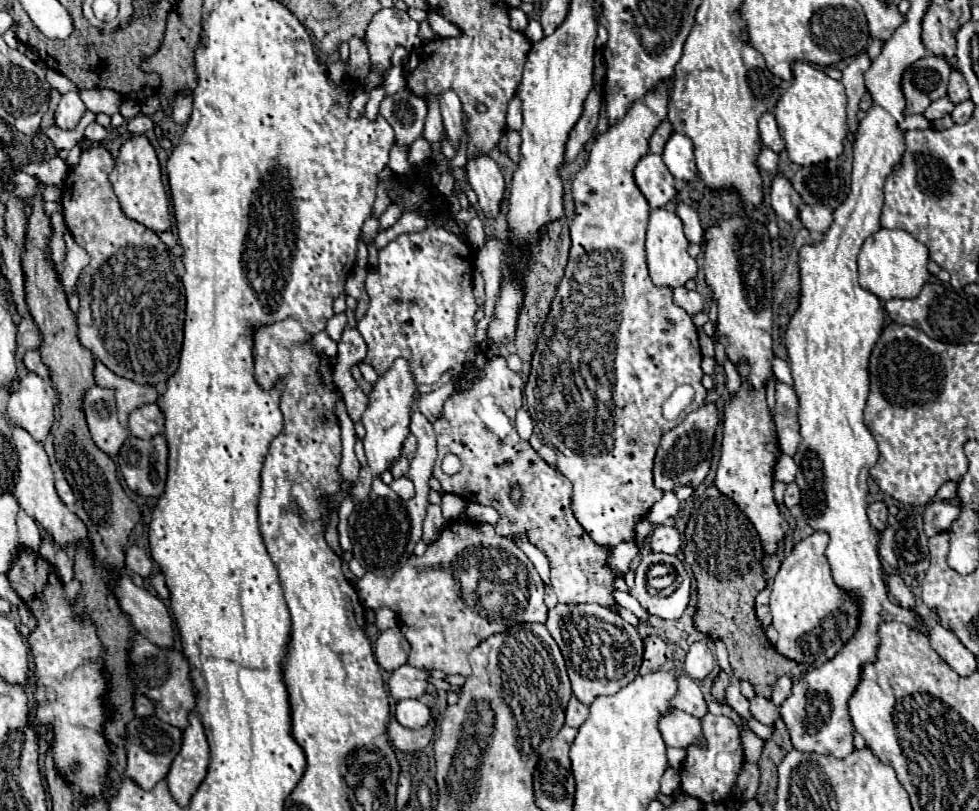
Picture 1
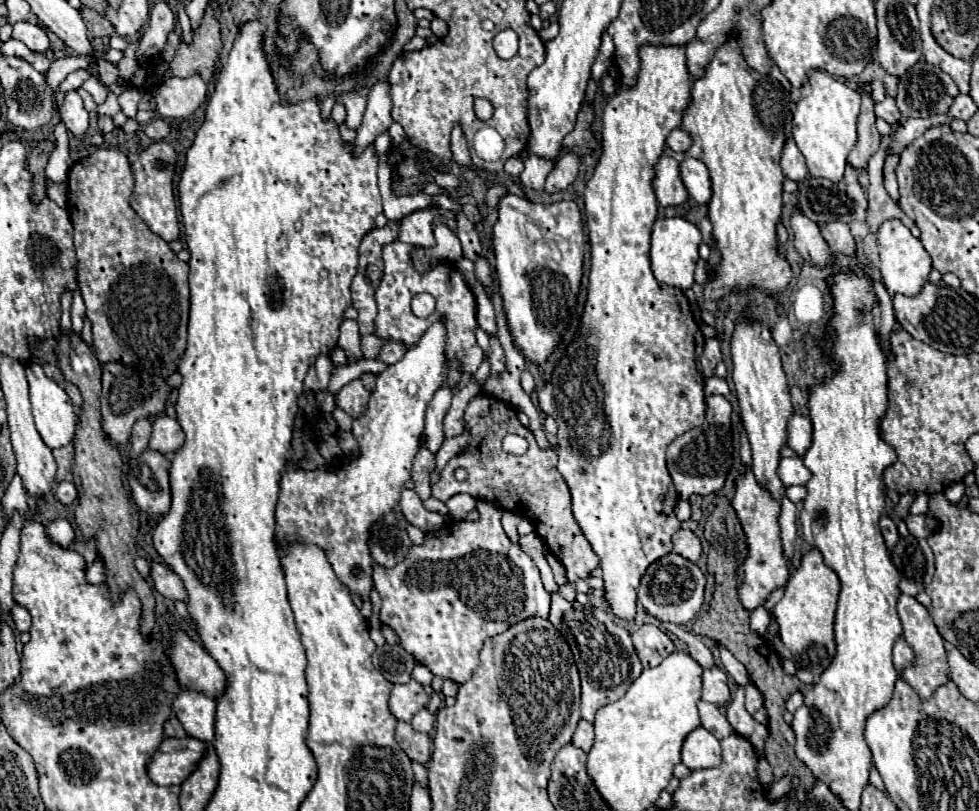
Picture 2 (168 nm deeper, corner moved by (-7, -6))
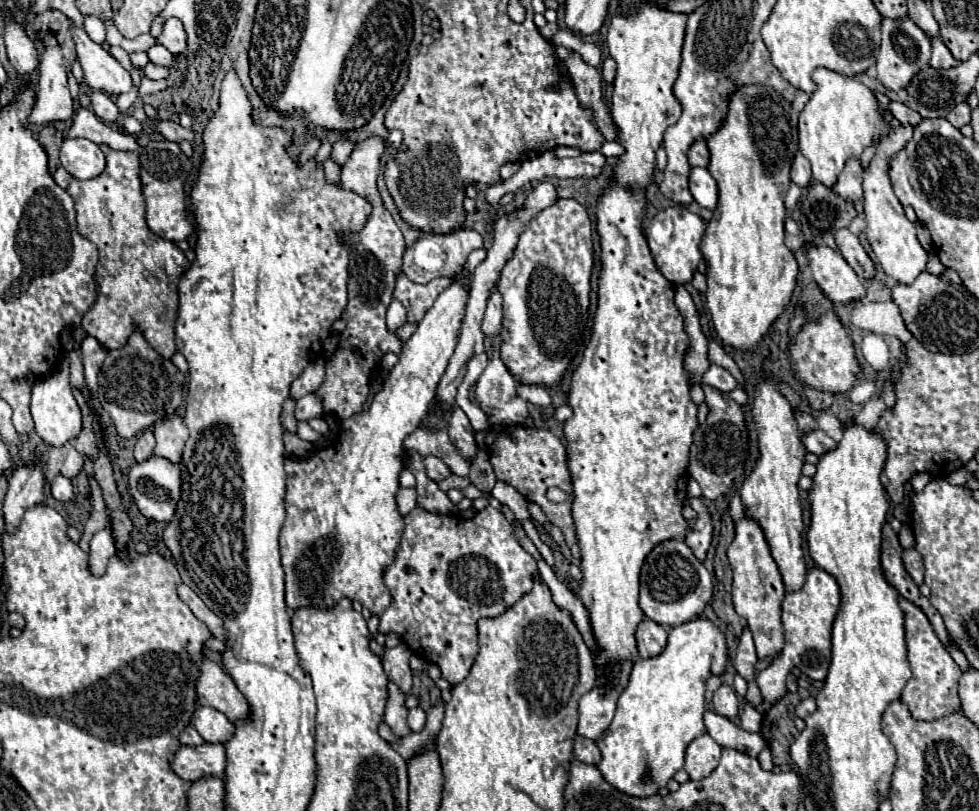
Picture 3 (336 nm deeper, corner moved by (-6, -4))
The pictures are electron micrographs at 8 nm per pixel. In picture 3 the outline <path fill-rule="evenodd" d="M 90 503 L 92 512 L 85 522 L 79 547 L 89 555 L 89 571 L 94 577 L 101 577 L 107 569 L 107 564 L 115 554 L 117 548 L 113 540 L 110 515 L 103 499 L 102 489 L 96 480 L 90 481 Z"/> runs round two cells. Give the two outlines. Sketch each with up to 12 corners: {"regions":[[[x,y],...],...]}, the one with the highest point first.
{"regions":[[[90,481],[91,516],[78,543],[90,551],[93,535],[110,524],[101,487]],[[112,529],[93,535],[89,571],[101,577],[117,548]]]}

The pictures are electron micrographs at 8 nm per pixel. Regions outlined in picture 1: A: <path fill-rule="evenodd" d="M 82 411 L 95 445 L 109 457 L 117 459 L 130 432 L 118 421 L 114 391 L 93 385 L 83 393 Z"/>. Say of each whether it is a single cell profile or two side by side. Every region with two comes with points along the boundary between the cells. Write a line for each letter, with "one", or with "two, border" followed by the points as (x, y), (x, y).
A: one

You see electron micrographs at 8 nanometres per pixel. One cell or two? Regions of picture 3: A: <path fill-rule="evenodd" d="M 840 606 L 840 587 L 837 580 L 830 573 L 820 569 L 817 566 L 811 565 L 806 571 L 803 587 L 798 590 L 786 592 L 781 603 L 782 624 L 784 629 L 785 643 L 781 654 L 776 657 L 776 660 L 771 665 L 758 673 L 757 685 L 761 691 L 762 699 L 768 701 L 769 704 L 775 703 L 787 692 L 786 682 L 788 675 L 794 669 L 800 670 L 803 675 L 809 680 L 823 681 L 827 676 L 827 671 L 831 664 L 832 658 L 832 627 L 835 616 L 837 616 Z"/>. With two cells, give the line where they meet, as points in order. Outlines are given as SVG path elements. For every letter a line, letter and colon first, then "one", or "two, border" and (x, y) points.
A: one

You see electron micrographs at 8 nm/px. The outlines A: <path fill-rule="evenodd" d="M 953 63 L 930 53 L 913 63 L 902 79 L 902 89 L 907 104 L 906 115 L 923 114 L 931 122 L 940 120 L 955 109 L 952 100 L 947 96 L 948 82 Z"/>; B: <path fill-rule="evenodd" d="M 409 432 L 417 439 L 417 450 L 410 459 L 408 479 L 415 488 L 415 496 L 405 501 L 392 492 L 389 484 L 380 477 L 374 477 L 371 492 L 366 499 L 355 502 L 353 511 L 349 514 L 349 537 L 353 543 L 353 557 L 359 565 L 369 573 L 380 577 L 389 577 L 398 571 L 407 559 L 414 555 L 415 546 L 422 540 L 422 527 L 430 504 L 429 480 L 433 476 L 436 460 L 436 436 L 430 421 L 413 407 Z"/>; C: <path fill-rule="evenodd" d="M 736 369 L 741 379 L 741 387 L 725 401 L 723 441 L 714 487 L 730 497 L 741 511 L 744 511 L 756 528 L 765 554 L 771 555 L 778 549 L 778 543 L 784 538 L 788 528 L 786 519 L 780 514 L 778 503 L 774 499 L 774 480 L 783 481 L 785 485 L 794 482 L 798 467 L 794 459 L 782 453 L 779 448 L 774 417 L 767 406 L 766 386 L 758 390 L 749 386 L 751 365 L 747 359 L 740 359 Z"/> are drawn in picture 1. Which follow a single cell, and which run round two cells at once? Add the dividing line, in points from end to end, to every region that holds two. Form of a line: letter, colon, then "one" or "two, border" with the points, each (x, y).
A: two, border (946, 96), (936, 98), (921, 113)
B: one
C: two, border (781, 451), (774, 463), (774, 479)

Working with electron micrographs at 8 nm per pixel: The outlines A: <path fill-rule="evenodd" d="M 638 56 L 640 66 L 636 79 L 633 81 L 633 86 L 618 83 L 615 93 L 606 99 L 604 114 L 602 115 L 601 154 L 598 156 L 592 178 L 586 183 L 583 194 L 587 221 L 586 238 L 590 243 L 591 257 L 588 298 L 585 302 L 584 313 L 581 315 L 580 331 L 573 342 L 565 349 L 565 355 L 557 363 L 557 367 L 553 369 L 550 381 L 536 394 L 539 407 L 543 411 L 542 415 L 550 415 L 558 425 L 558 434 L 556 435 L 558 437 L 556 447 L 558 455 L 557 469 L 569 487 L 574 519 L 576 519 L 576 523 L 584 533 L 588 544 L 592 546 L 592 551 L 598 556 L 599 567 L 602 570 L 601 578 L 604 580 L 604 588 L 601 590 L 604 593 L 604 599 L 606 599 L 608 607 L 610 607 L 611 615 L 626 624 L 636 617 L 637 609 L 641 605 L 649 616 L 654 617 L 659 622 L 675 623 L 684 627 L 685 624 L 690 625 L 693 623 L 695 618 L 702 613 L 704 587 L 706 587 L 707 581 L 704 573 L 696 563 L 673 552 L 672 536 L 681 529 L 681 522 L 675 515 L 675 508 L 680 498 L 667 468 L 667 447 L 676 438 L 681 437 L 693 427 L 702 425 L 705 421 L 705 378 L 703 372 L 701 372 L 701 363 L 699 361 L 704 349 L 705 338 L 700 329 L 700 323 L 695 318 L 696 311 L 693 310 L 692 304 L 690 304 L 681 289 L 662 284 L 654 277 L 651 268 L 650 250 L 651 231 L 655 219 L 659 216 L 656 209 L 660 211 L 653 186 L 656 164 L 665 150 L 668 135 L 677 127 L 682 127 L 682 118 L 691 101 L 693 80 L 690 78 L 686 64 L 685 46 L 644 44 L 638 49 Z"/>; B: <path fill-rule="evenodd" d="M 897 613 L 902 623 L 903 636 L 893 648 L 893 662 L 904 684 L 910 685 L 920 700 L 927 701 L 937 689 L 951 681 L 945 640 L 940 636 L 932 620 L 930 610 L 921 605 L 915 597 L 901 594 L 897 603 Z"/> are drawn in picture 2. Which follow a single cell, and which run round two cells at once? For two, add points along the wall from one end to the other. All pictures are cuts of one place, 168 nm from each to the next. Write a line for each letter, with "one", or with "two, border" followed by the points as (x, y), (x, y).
A: two, border (672, 552), (660, 556), (644, 571), (636, 591), (638, 605)
B: two, border (903, 636), (912, 652), (912, 657), (900, 672)

